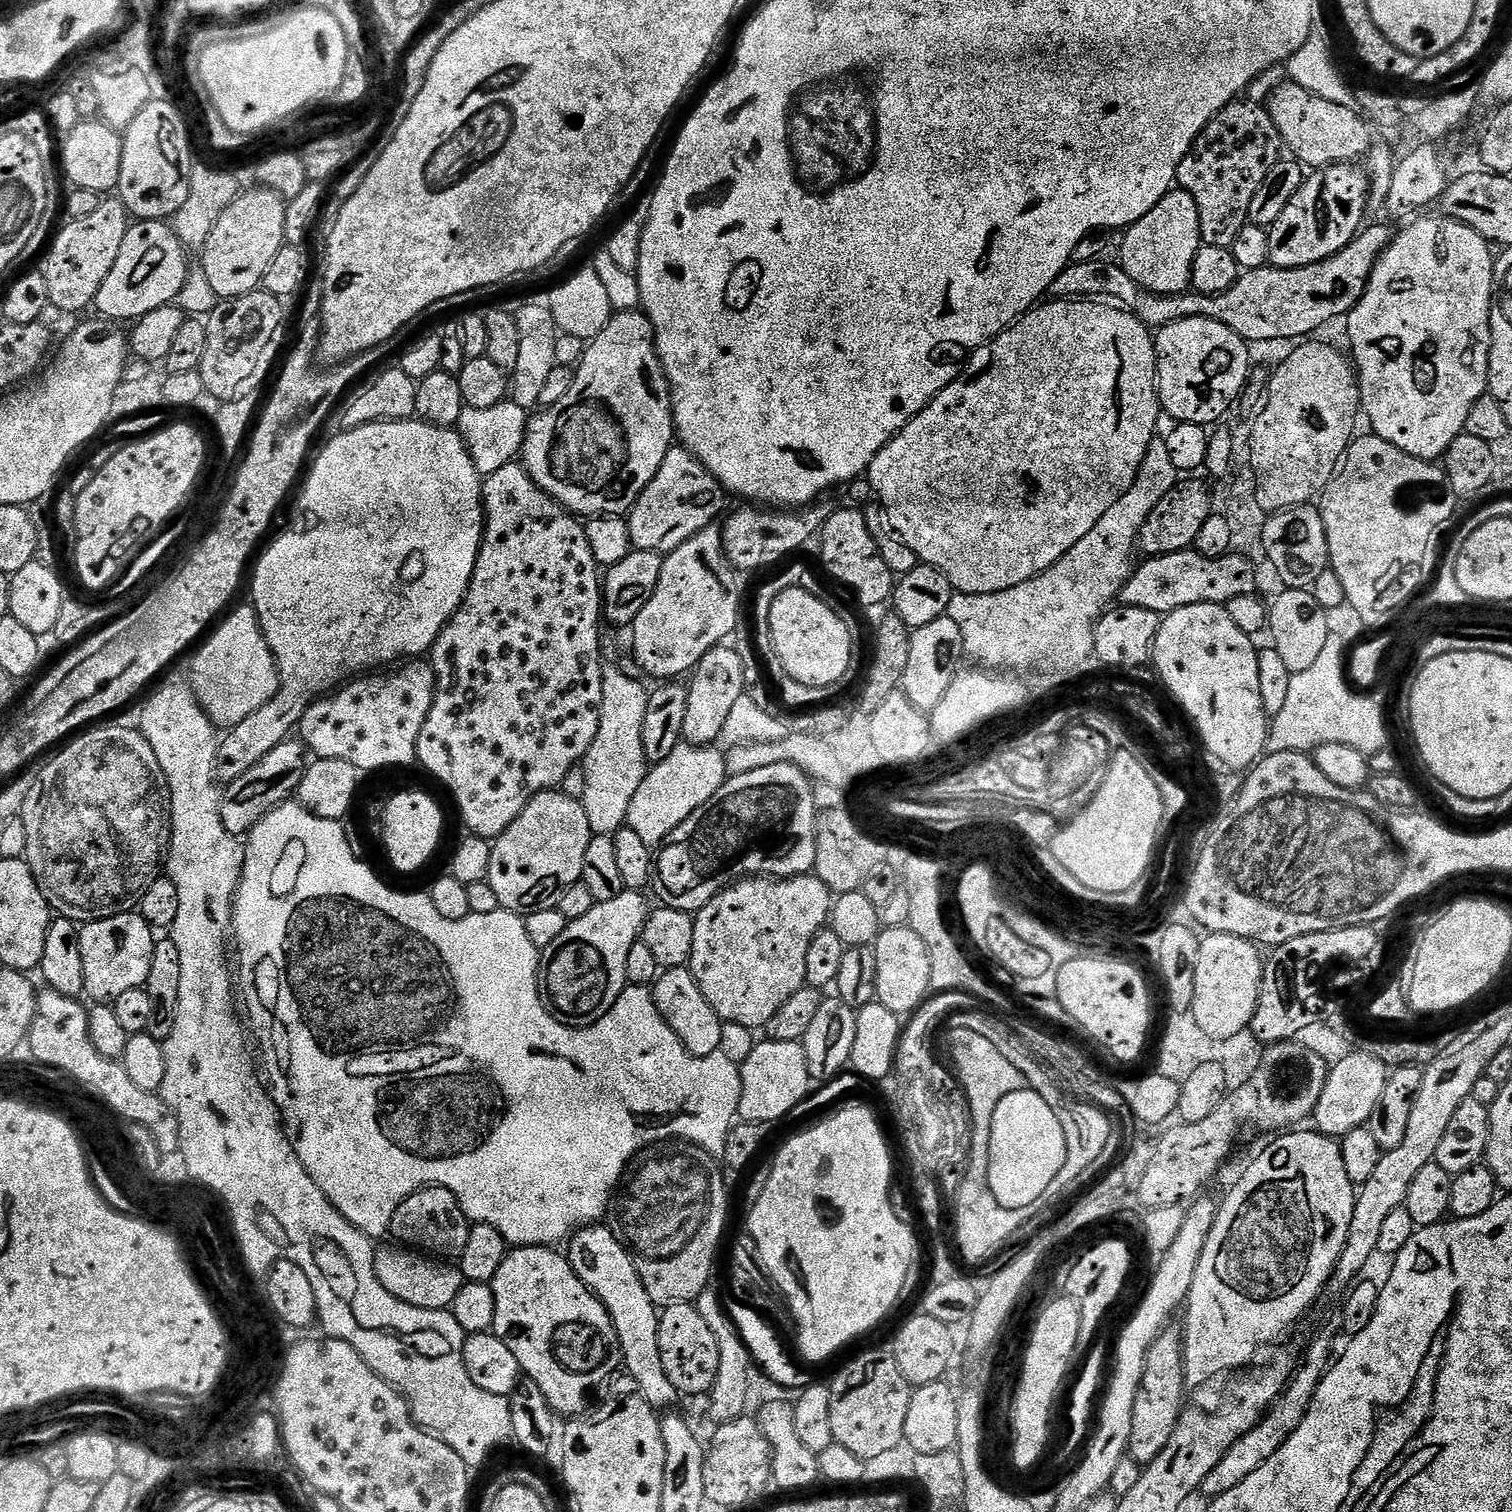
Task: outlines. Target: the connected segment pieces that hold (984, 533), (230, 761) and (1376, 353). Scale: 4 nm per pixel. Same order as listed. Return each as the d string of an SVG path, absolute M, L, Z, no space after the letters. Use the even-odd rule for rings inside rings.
M1052 298L1047 302L1037 304L1035 308L1030 309L1026 315L1020 317L1004 332L998 333L990 343L975 349L969 355L968 363L964 365L961 376L954 378L954 382L950 382L950 386L946 386L946 390L939 392L890 443L882 446L882 450L878 450L874 462L867 470L866 480L872 483L872 488L876 491L875 499L885 507L892 532L900 537L923 563L938 569L942 574L946 574L946 578L952 583L956 592L965 592L971 596L974 594L998 594L1002 590L1022 586L1022 582L1032 580L1050 566L1054 566L1054 562L1058 562L1058 558L1062 558L1074 546L1078 546L1078 542L1082 542L1082 538L1086 538L1086 534L1090 534L1090 530L1094 530L1094 526L1098 526L1098 518L1102 518L1102 514L1106 514L1106 510L1110 506L1114 506L1114 502L1118 502L1118 498L1122 498L1122 494L1126 490L1130 490L1130 486L1134 486L1134 478L1138 474L1153 440L1157 439L1156 423L1159 422L1160 416L1162 417L1160 393L1156 386L1156 341L1148 327L1132 312L1120 306L1113 306L1108 302L1097 302L1092 298Z
M413 418L411 420L379 420L373 424L366 426L358 426L349 432L340 432L336 437L325 446L320 452L320 457L312 464L312 473L308 476L308 481L304 484L304 489L300 492L300 497L296 500L296 505L292 508L292 517L288 520L288 529L269 546L265 547L259 553L258 559L254 564L254 571L250 576L250 584L252 580L252 600L250 600L251 607L255 608L256 616L260 620L260 629L266 638L268 648L272 652L272 656L276 659L276 668L280 671L280 689L276 691L276 697L270 702L266 702L266 706L262 706L258 710L254 710L254 714L250 714L250 718L242 718L242 722L238 722L231 730L223 733L222 741L220 743L220 752L216 756L216 779L220 782L231 782L236 780L242 774L246 774L246 770L250 770L250 766L258 766L258 762L262 762L262 758L266 758L266 754L270 754L270 750L274 750L274 746L278 746L284 740L289 739L293 735L294 729L299 725L300 719L306 714L306 710L311 704L316 703L318 698L323 698L333 690L339 689L349 678L359 677L361 674L367 673L369 670L376 670L379 664L392 664L403 661L405 658L420 658L423 654L431 653L434 642L438 638L438 634L442 634L442 630L450 622L450 618L462 606L462 602L468 593L470 580L474 574L474 566L478 562L478 554L480 547L484 541L484 486L482 477L478 469L475 468L474 458L471 457L470 450L467 448L467 442L457 431L455 427L441 428L438 424L429 424L427 420Z
M1420 214L1405 226L1401 232L1397 231L1392 237L1391 244L1380 256L1380 261L1374 266L1372 277L1368 279L1366 290L1359 296L1356 305L1346 317L1348 323L1348 340L1352 343L1351 359L1354 361L1356 370L1356 381L1360 384L1360 407L1362 409L1363 419L1368 419L1371 431L1378 438L1382 438L1386 442L1390 442L1390 446L1398 446L1398 450L1402 450L1406 454L1410 454L1419 460L1439 461L1448 452L1448 447L1454 442L1454 438L1465 435L1466 418L1470 418L1470 410L1474 410L1474 402L1478 402L1478 398L1482 398L1488 392L1488 367L1490 366L1490 350L1492 349L1492 327L1490 326L1490 314L1492 313L1492 270L1494 267L1494 248L1487 240L1482 238L1482 234L1478 234L1478 230L1470 230L1470 226L1466 226L1462 222L1458 222L1453 216L1445 216L1437 214L1437 216L1428 216L1432 214Z

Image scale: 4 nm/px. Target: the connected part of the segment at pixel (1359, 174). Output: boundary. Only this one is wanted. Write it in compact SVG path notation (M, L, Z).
M1359 163L1350 164L1330 164L1326 168L1317 168L1305 179L1304 185L1298 190L1298 194L1294 194L1294 198L1290 198L1290 206L1286 206L1286 210L1282 210L1280 217L1272 223L1272 227L1268 229L1268 237L1270 238L1270 258L1268 264L1273 268L1301 268L1302 266L1310 266L1314 262L1322 262L1326 258L1330 258L1334 254L1338 254L1338 250L1345 248L1349 244L1357 232L1360 231L1365 223L1364 211L1368 208L1368 176L1360 169Z

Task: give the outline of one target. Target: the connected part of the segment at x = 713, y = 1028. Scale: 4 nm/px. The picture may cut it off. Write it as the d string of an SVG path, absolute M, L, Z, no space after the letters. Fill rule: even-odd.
M691 967L661 971L650 991L661 1018L670 1026L670 1030L674 1030L674 1034L678 1034L682 1046L686 1046L691 1056L705 1056L720 1051L724 1021L718 1014L714 1014L714 1006L706 1002Z

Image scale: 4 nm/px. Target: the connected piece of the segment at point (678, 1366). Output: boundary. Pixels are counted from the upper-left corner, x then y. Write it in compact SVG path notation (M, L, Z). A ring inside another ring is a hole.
M695 1303L672 1304L660 1312L658 1350L662 1350L662 1366L666 1366L666 1374L674 1382L677 1393L685 1392L685 1397L691 1398L712 1391L718 1376L719 1346Z

